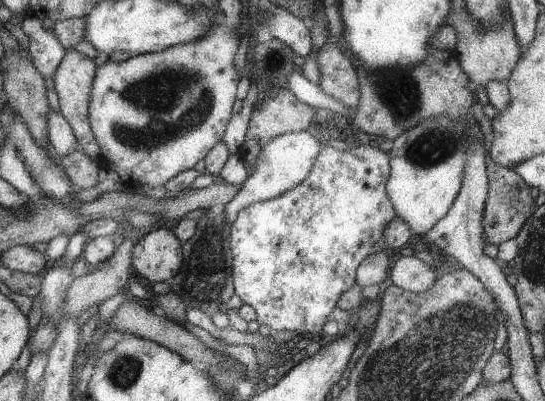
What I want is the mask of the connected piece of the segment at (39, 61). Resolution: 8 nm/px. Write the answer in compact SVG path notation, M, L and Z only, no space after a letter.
M27 16L20 24L20 29L29 38L27 49L43 76L54 78L55 69L66 55L66 48L56 32L43 26L40 17Z

